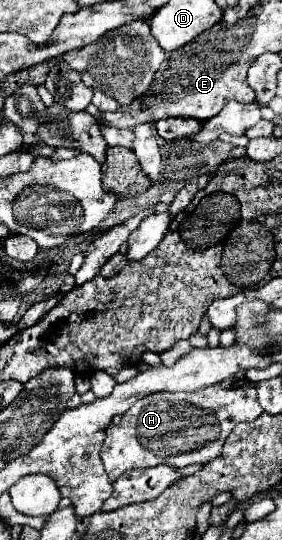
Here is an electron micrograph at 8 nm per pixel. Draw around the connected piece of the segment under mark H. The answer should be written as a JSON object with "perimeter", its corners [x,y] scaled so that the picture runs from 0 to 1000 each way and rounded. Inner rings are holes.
{"perimeter":[[[780,711],[730,715],[695,726],[560,726],[489,741],[426,785],[376,793],[376,815],[355,833],[362,859],[390,893],[461,867],[532,867],[596,859],[617,867],[674,859],[730,859],[787,837],[787,822],[823,793],[851,781],[887,781],[929,767],[901,711],[844,719],[787,719]]]}

